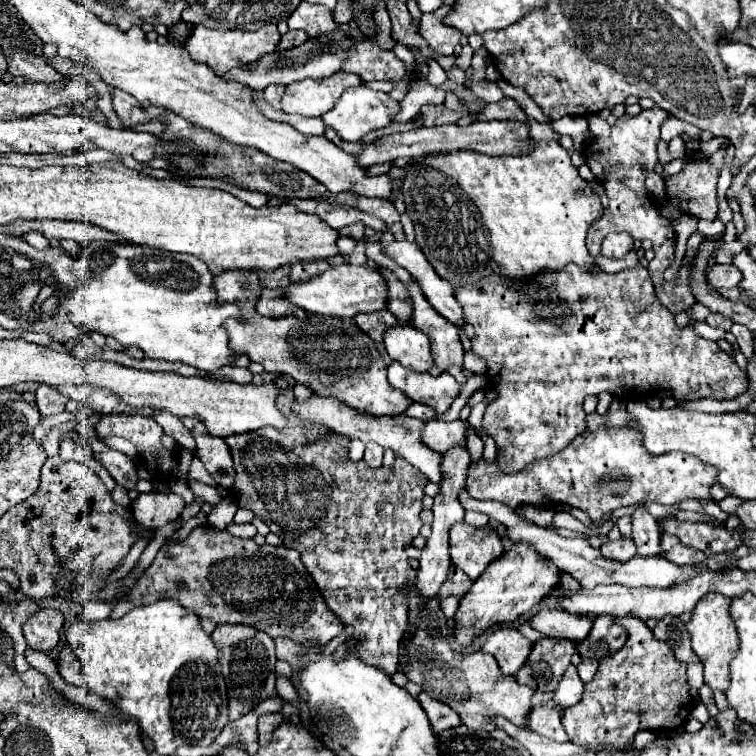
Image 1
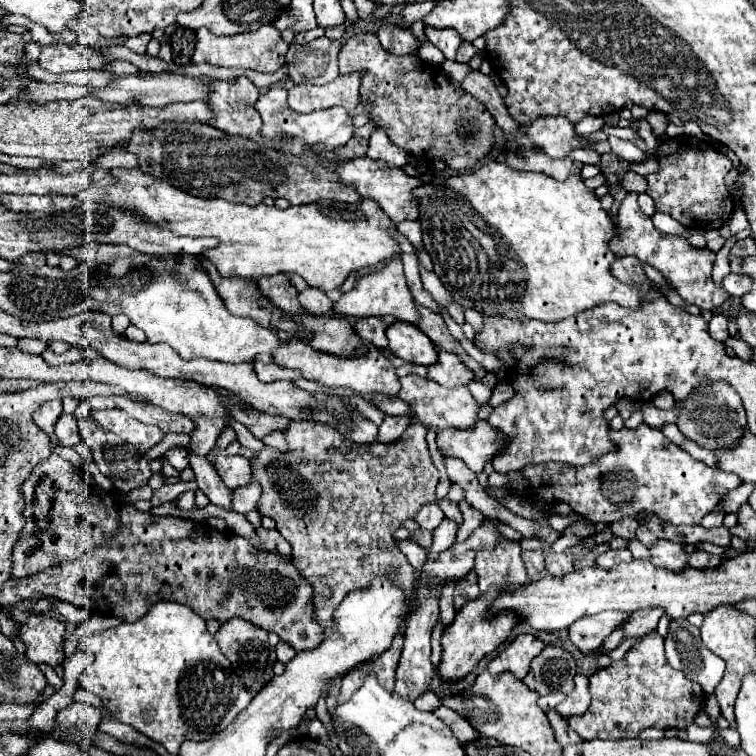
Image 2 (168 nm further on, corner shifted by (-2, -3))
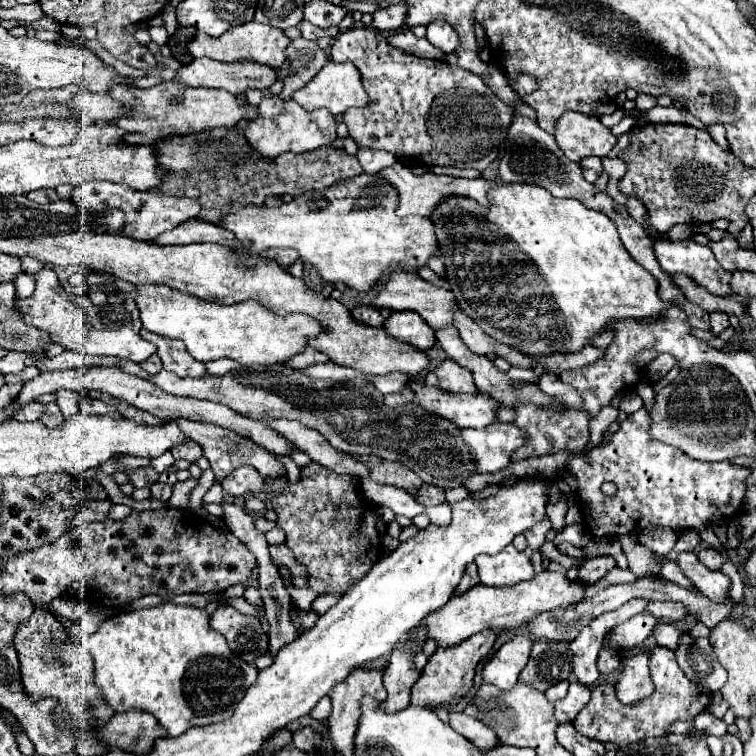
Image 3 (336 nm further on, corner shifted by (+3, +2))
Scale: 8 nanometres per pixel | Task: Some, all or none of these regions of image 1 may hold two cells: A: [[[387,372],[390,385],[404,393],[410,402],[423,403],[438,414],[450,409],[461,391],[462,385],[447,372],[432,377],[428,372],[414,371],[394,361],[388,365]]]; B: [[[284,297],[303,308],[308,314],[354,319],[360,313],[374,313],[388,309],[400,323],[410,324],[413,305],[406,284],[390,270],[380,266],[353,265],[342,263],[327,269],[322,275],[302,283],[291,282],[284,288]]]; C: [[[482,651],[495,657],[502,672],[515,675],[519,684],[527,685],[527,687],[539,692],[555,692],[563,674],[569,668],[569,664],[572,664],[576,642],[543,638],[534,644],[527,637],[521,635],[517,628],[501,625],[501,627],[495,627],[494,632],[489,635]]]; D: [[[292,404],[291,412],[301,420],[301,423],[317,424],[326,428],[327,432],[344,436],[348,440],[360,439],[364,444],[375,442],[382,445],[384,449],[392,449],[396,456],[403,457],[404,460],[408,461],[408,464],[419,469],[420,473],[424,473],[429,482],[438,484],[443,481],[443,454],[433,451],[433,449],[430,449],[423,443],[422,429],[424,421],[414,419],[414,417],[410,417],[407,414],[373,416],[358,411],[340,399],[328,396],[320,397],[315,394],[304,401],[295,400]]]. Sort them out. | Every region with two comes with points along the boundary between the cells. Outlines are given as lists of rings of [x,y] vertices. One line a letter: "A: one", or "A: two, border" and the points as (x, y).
A: one
B: two, border (383, 269), (381, 272), (385, 278), (388, 293), (386, 307)
C: two, border (534, 644), (525, 662), (514, 674)
D: one

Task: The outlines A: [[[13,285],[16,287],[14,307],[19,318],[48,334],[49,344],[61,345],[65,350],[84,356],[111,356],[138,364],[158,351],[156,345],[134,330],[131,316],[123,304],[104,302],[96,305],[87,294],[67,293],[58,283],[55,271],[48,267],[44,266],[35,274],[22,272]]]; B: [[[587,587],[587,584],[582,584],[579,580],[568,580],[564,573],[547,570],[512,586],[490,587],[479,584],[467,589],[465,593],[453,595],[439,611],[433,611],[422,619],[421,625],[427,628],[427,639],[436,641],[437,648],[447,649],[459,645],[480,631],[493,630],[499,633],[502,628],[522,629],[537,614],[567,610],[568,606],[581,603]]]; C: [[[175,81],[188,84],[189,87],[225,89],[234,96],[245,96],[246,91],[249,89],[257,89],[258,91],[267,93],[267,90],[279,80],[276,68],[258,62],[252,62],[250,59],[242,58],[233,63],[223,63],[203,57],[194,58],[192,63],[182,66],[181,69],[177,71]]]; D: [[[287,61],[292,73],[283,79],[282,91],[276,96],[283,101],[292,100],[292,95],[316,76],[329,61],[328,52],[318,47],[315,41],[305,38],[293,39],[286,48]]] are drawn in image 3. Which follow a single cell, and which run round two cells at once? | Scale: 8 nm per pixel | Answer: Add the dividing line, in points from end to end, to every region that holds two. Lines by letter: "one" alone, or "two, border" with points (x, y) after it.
A: two, border (33, 274), (34, 287), (32, 292), (26, 297), (15, 296)
B: one
C: one
D: one

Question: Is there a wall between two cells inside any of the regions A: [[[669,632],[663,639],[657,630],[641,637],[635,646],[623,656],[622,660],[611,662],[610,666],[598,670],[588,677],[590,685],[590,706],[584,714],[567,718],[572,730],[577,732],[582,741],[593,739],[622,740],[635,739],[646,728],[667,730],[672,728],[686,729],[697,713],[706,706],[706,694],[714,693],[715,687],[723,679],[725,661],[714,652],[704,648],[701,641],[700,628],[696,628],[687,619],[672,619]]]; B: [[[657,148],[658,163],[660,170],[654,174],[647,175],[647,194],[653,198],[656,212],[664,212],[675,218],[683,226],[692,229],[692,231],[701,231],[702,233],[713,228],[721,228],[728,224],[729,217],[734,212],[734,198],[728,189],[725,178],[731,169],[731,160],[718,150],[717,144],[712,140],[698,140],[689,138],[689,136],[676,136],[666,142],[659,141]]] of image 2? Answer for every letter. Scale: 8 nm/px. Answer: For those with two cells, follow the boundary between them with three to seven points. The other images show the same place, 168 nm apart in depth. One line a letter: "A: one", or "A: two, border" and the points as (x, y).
A: two, border (664, 639), (663, 651), (666, 661), (673, 668), (680, 670), (694, 681), (706, 693)
B: one

